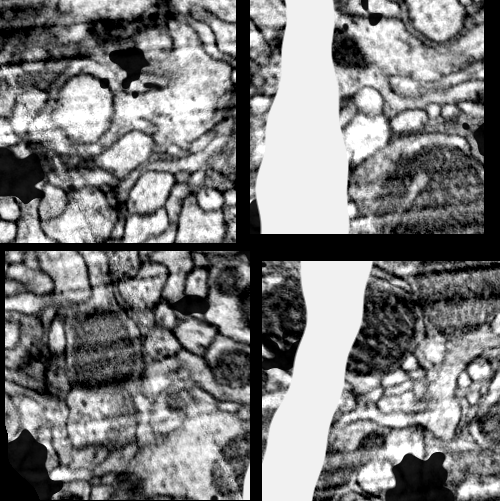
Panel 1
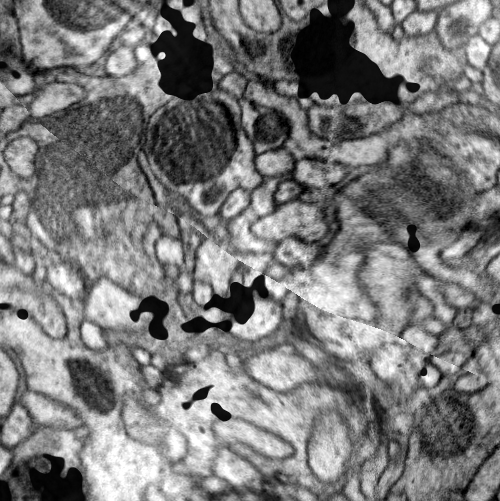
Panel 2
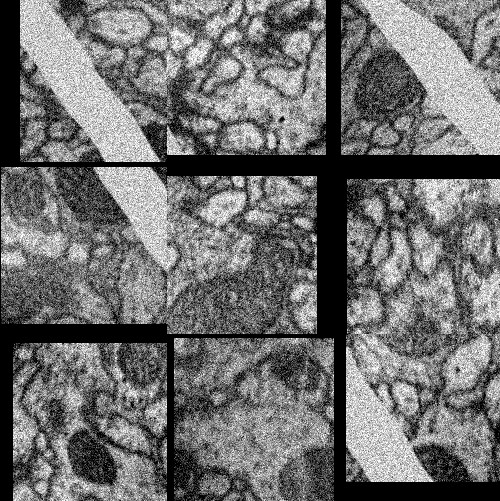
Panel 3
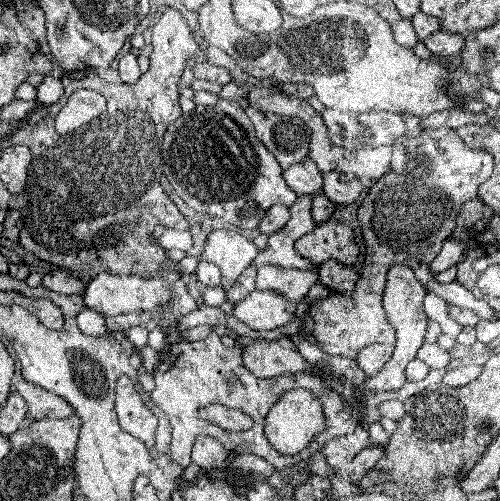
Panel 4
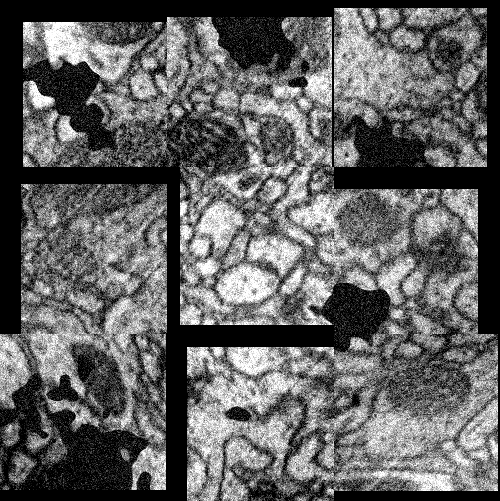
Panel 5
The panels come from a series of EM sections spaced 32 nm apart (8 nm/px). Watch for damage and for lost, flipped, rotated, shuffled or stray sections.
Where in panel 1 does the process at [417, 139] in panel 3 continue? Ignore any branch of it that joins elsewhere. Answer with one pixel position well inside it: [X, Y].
[54, 201]

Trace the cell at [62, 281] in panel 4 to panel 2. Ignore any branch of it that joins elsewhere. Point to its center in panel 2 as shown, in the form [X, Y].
[64, 279]

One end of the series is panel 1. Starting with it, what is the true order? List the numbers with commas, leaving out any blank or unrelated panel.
1, 4, 2, 5, 3

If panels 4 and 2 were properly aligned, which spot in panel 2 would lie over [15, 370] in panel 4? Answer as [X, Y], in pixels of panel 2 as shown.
[18, 380]

